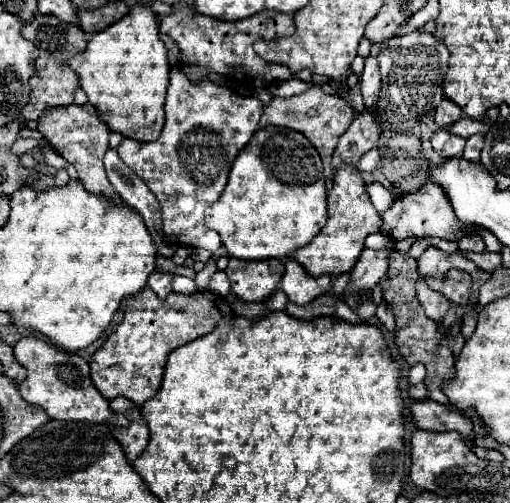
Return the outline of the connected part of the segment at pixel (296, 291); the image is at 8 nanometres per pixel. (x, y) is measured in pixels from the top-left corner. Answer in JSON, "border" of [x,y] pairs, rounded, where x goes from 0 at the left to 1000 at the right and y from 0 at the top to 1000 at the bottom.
{"border":[[[567,515],[559,527],[551,575],[563,583],[567,598],[575,598],[578,606],[602,606],[614,594],[649,579],[649,551],[645,547],[610,551],[582,519]]]}

